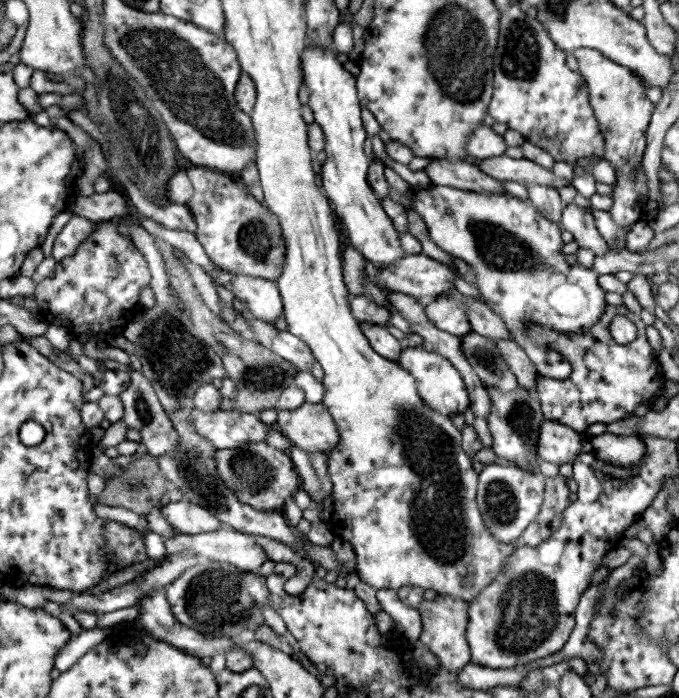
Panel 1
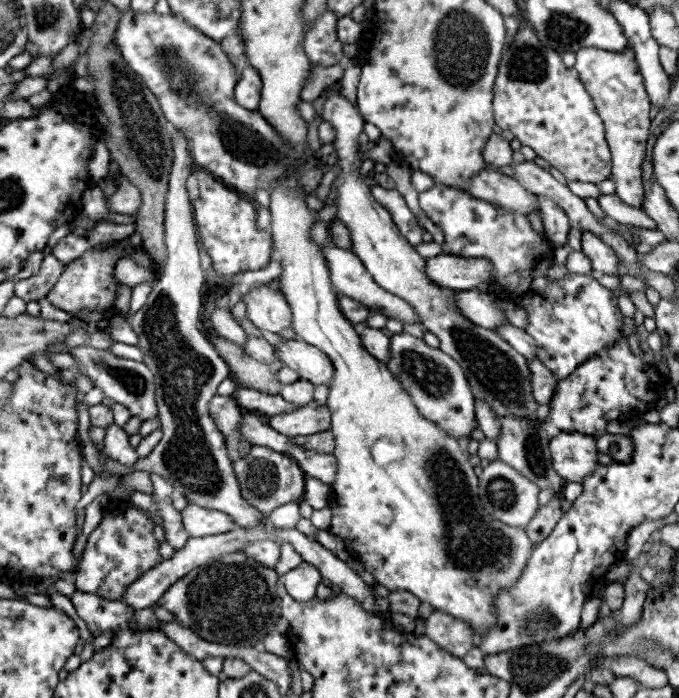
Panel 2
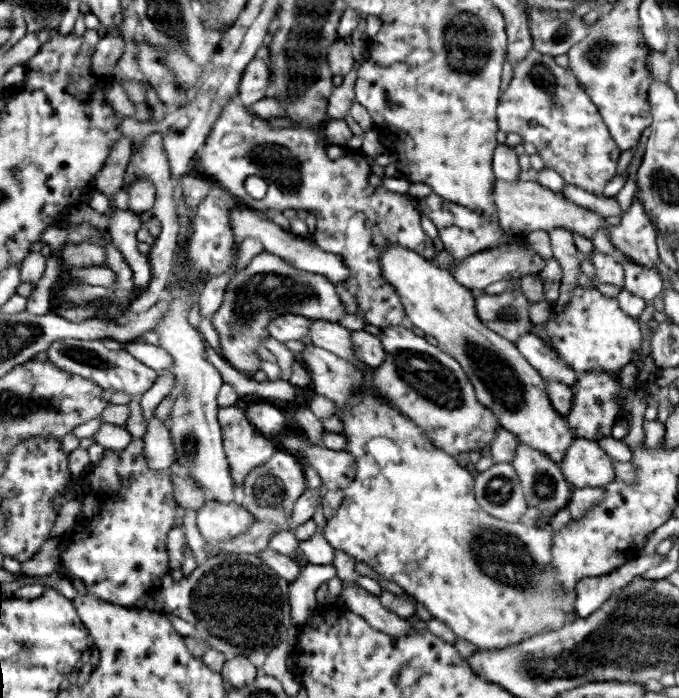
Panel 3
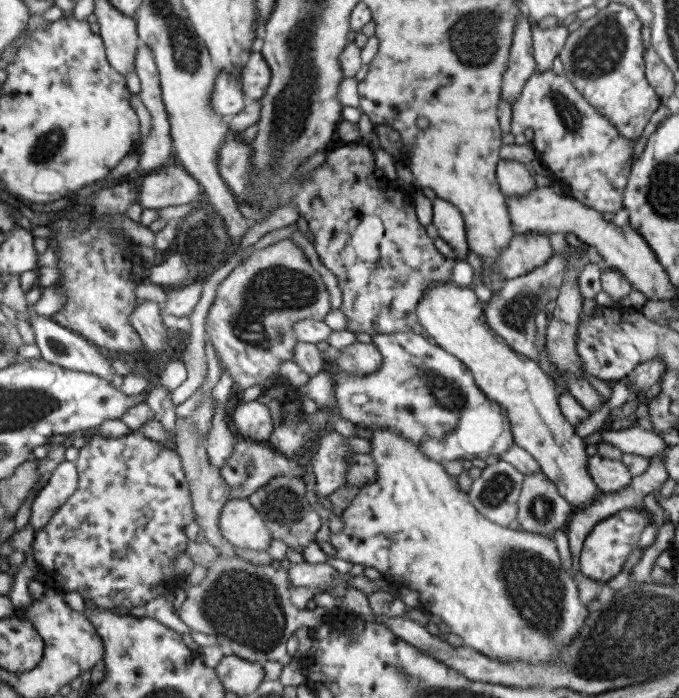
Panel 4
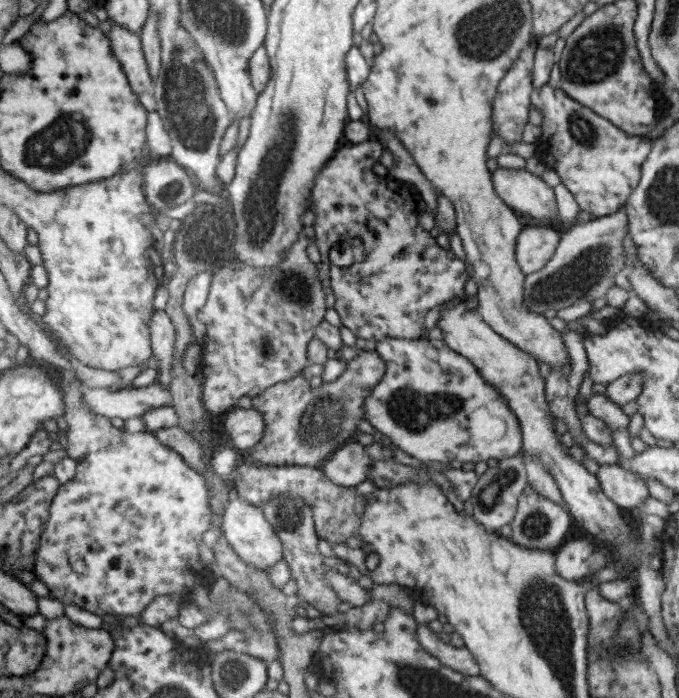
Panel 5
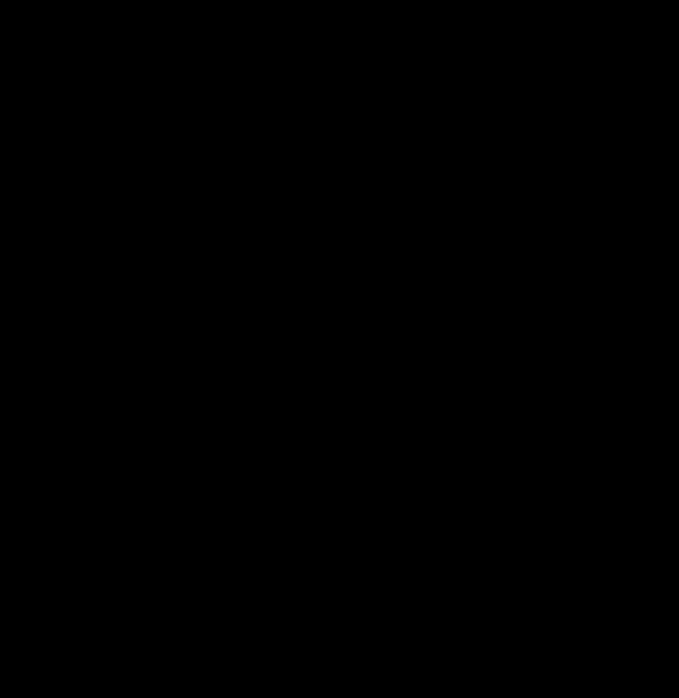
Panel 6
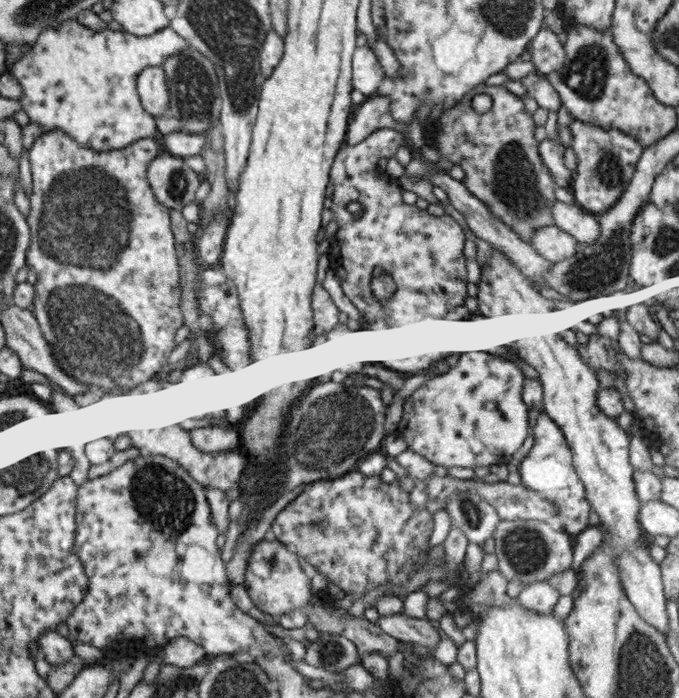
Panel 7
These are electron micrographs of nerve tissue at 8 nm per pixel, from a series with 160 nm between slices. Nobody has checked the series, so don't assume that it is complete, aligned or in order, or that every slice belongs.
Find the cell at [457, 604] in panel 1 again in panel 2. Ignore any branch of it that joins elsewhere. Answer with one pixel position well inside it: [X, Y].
[455, 637]

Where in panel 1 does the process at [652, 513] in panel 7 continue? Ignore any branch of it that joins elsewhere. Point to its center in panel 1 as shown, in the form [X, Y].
[558, 444]

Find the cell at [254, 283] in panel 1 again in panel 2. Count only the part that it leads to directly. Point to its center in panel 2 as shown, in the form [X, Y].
[266, 310]

